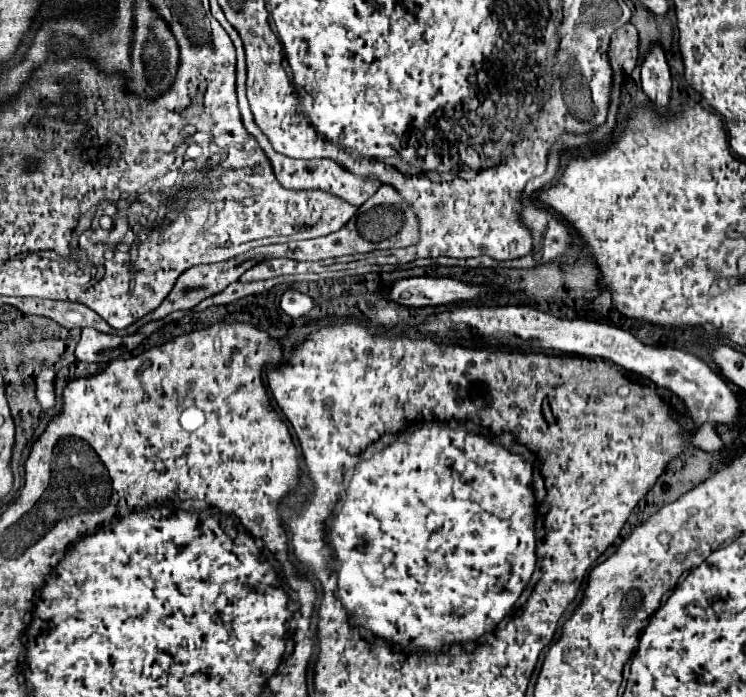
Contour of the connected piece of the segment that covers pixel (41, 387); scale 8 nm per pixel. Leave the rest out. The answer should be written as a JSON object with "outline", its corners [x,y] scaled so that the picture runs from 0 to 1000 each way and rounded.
{"outline":[[[58,529],[50,538],[50,575],[58,587],[68,587],[74,581],[74,555],[71,555],[71,544],[74,544],[74,532],[68,529]]]}

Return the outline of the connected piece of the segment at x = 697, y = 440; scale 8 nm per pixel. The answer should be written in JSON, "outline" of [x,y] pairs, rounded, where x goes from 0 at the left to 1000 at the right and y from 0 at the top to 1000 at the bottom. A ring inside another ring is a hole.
{"outline":[[[950,607],[934,613],[932,624],[926,627],[926,636],[934,638],[934,641],[945,647],[945,650],[964,650],[964,647],[972,641],[972,636],[964,630],[958,613],[950,610]]]}

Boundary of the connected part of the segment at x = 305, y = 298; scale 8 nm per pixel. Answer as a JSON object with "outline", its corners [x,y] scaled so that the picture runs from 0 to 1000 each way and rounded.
{"outline":[[[382,418],[379,426],[377,426],[377,443],[387,452],[387,455],[406,455],[412,452],[417,443],[420,443],[420,429],[409,420],[401,420],[401,418]]]}

